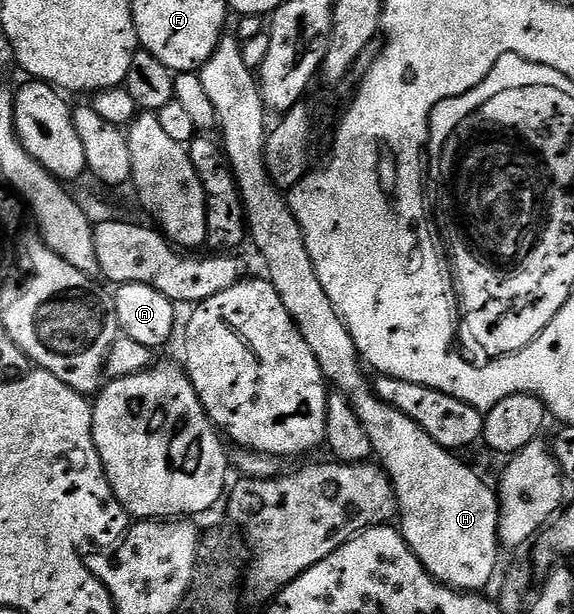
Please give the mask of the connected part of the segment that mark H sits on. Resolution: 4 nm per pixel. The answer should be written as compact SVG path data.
M223 36L210 59L200 67L200 77L208 100L212 100L217 129L222 129L222 149L230 164L230 170L234 173L242 197L242 207L246 209L249 241L254 241L254 246L266 265L264 274L272 288L276 288L276 296L280 296L284 308L288 308L288 316L292 316L308 348L312 348L312 356L316 356L323 378L337 393L350 401L360 424L364 424L364 432L368 432L373 457L380 463L394 486L394 494L398 498L397 513L400 518L402 514L402 537L406 539L411 552L420 560L420 564L424 564L426 571L434 577L435 582L463 592L485 591L485 586L494 578L494 569L498 566L498 550L500 551L497 493L492 489L491 483L489 486L472 467L465 466L458 459L461 457L457 453L436 444L436 440L432 440L432 436L428 436L428 432L424 432L420 424L408 420L404 412L384 404L384 400L380 400L375 394L371 379L366 379L367 371L356 344L344 320L336 312L332 300L328 300L328 292L324 292L320 276L316 276L316 268L312 264L312 256L308 256L308 244L304 240L300 224L295 220L283 191L270 177L266 164L268 107L262 101L262 91L258 88L255 71L250 70L248 64L244 64L239 39Z

